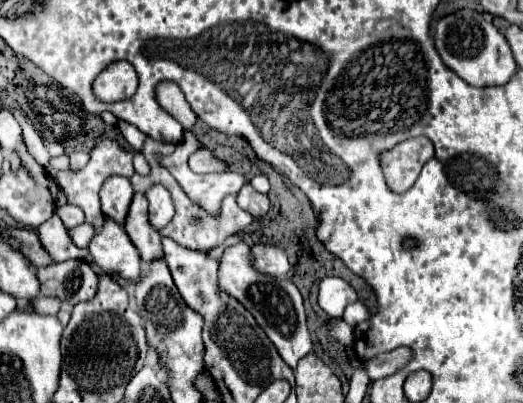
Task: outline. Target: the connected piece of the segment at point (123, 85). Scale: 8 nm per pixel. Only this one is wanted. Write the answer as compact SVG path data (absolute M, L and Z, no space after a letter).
M128 62L110 64L94 82L94 94L106 102L130 98L138 88L138 76Z

